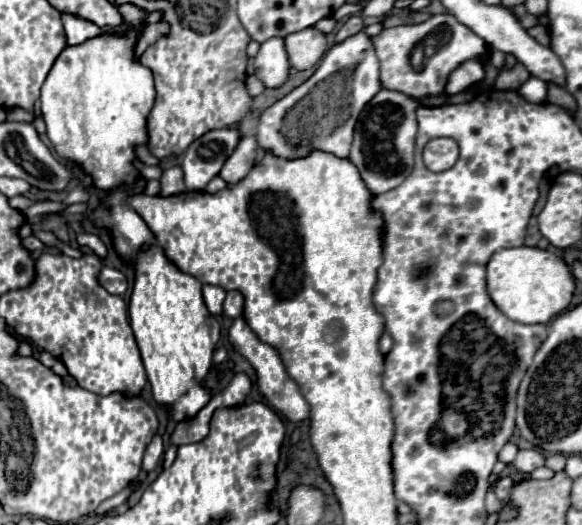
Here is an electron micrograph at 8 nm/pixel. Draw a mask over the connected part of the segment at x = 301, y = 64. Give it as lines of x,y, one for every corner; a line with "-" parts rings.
314,27
284,37
284,43
286,43
290,65
296,69
314,67
328,49
326,35

